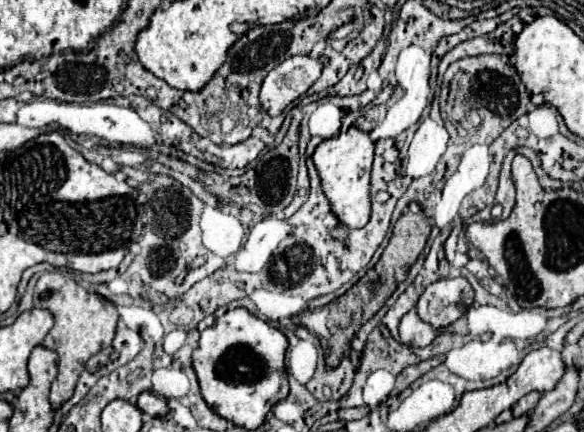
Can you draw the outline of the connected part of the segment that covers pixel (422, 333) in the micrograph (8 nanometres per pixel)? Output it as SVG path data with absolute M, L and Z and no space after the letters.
M410 310L400 320L400 342L406 346L428 346L436 338L436 330L422 322L416 310Z

